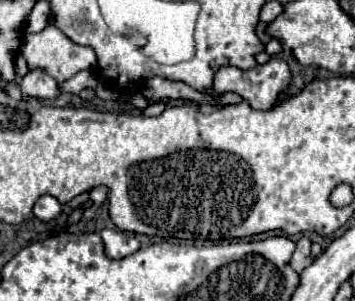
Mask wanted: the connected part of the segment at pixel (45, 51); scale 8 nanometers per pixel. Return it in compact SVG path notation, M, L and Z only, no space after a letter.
M49 24L49 26L41 30L41 32L25 34L19 53L27 60L27 66L29 66L31 70L41 68L41 70L45 70L49 76L57 78L57 82L65 82L65 80L73 78L77 72L81 72L81 70L95 70L95 68L97 68L95 50L93 50L91 46L79 46L79 44L71 42L71 40L69 40L61 30L57 30L57 26L53 24Z

